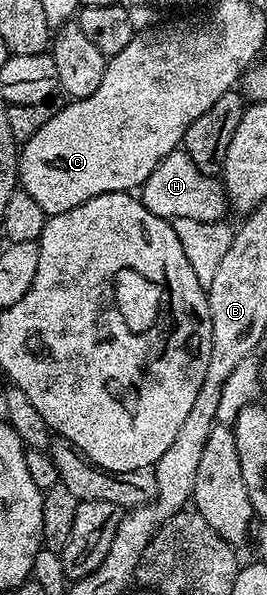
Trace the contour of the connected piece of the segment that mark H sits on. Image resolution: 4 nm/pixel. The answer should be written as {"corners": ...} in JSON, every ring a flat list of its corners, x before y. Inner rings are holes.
{"corners":[[179,147,167,159,147,175,147,179,139,187,139,200,155,215,166,219,195,219,206,223,217,223,227,213,227,198,225,186,212,173,199,171,191,159,191,155,185,153,184,148]]}

